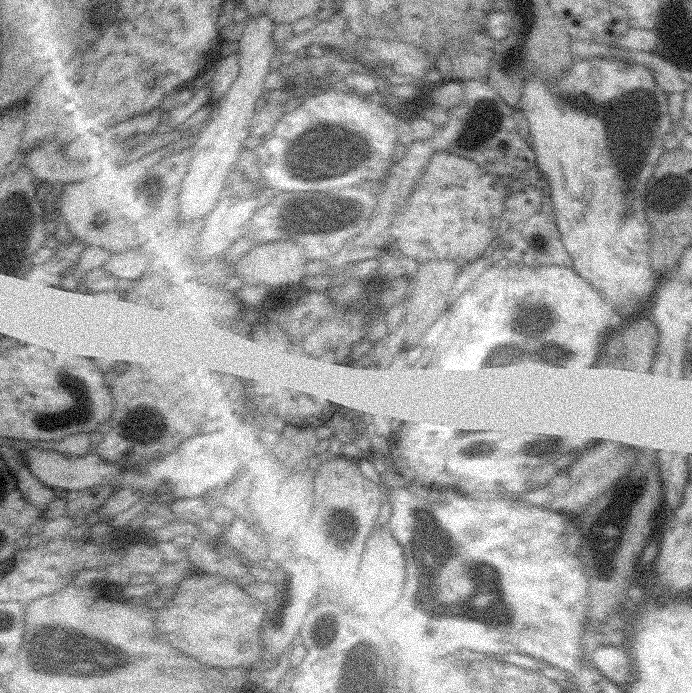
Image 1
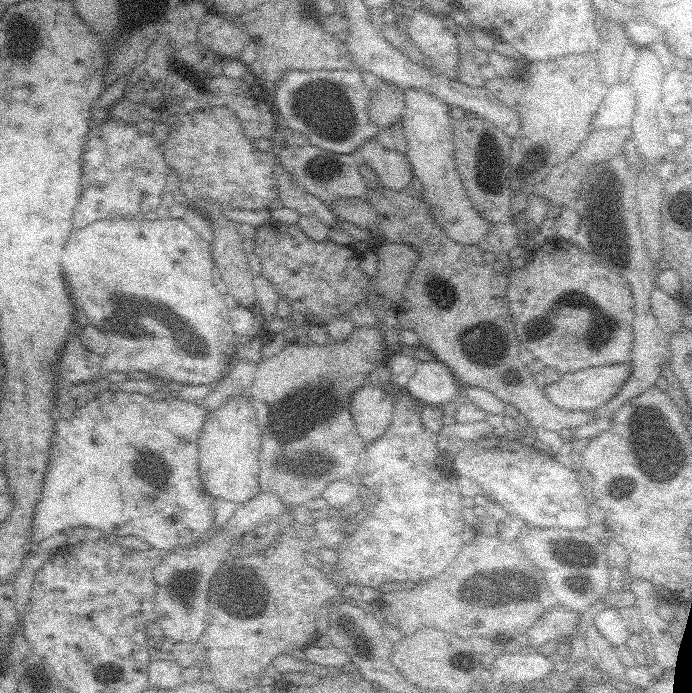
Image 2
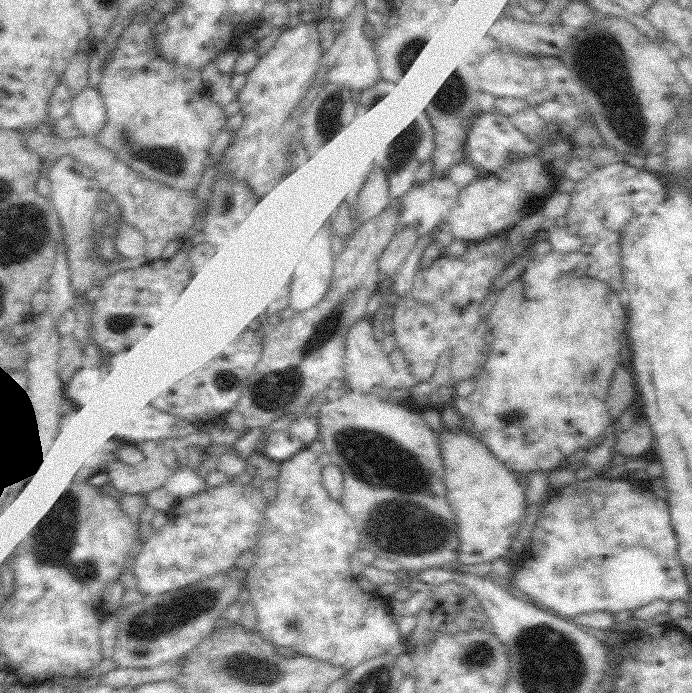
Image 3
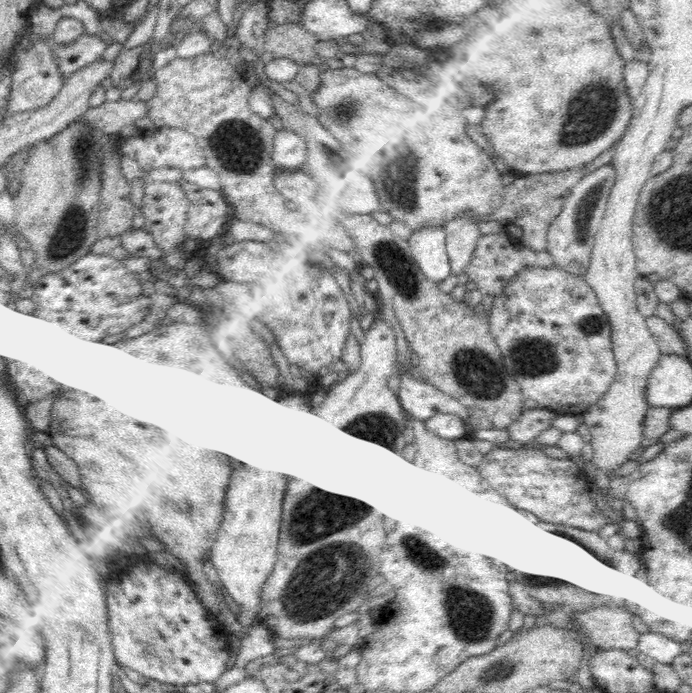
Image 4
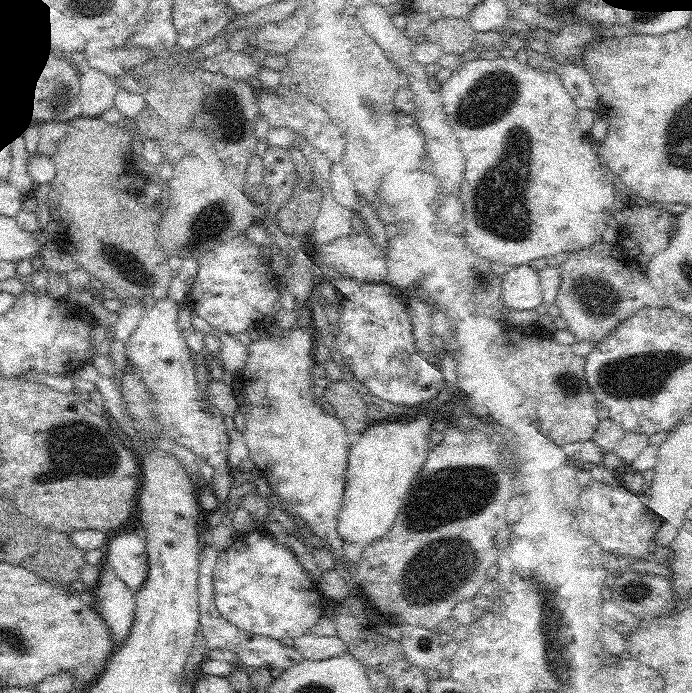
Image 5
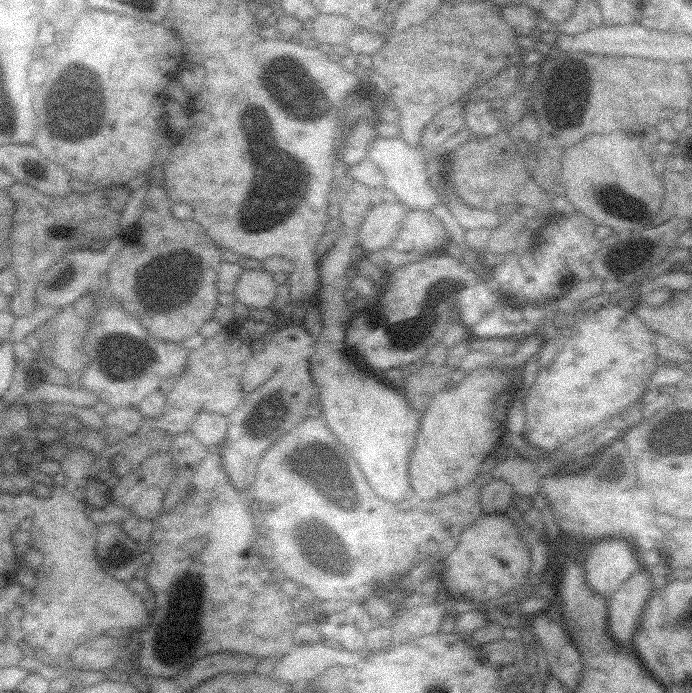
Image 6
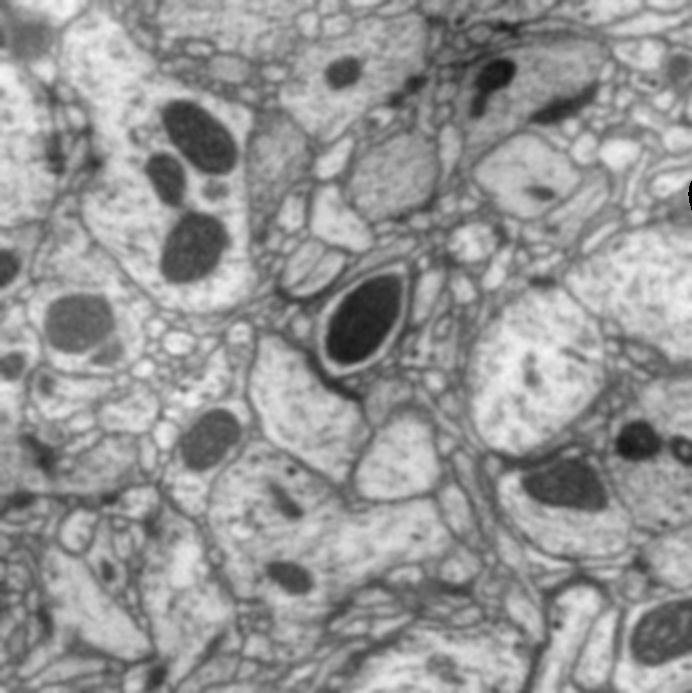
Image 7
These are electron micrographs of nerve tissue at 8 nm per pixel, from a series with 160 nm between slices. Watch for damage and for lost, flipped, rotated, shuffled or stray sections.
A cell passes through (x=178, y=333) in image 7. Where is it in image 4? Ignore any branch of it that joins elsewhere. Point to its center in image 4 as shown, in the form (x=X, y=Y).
(x=429, y=246)

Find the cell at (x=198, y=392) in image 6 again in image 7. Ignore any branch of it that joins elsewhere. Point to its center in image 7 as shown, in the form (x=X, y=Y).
(x=135, y=415)

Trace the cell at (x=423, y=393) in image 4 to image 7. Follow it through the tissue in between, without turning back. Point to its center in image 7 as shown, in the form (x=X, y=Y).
(x=208, y=384)

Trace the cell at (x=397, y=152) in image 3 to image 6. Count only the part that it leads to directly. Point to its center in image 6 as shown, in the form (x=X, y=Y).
(x=279, y=405)

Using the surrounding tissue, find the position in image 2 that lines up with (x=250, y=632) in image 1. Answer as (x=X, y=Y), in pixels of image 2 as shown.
(x=387, y=540)

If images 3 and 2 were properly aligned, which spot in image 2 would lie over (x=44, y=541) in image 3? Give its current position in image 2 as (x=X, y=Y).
(x=669, y=474)

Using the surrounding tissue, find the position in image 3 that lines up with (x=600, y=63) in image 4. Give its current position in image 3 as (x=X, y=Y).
(x=110, y=76)

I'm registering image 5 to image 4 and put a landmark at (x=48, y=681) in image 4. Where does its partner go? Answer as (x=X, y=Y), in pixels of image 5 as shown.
(x=128, y=638)

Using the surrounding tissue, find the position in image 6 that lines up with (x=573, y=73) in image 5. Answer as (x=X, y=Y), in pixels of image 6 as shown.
(x=206, y=57)

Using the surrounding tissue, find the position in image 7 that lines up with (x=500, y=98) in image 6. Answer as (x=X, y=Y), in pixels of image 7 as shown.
(x=406, y=114)

